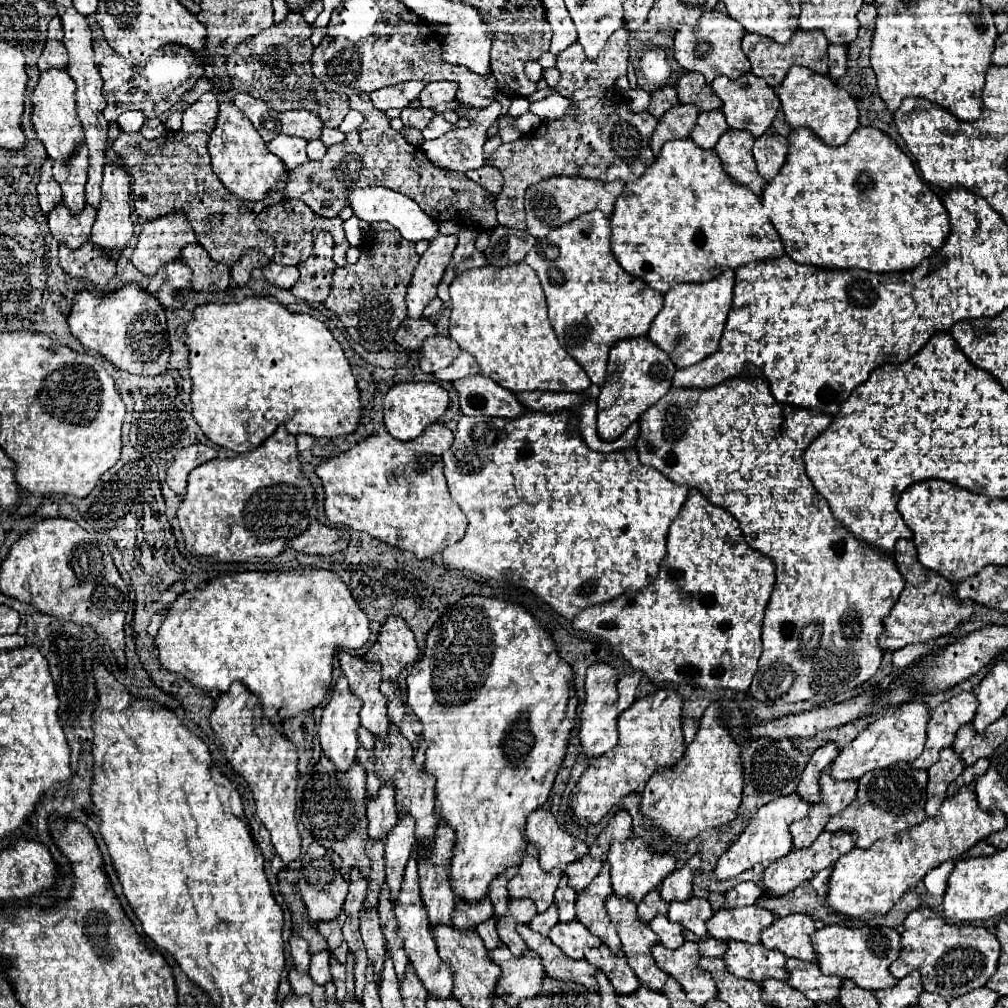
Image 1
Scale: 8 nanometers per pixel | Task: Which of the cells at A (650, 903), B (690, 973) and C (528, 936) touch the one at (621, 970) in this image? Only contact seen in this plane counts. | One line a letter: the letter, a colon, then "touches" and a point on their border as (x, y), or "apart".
A: apart
B: apart
C: touches (591, 963)

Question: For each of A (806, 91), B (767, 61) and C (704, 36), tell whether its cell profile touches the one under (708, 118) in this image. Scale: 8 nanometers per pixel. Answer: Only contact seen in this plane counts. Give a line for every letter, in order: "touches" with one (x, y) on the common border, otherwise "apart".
A: apart
B: apart
C: apart

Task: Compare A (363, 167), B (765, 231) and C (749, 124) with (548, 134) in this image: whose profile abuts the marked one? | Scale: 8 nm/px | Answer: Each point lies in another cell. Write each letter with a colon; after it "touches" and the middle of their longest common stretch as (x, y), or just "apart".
A: touches (496, 210)
B: touches (642, 173)
C: apart

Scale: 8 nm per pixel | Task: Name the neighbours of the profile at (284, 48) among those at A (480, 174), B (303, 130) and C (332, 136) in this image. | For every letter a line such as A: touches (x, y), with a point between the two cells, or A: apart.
A: apart
B: touches (306, 110)
C: touches (331, 127)

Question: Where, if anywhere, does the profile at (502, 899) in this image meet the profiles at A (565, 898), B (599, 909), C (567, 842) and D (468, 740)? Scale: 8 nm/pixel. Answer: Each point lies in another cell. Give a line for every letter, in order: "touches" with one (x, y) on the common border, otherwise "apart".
A: apart
B: apart
C: apart
D: touches (492, 880)

